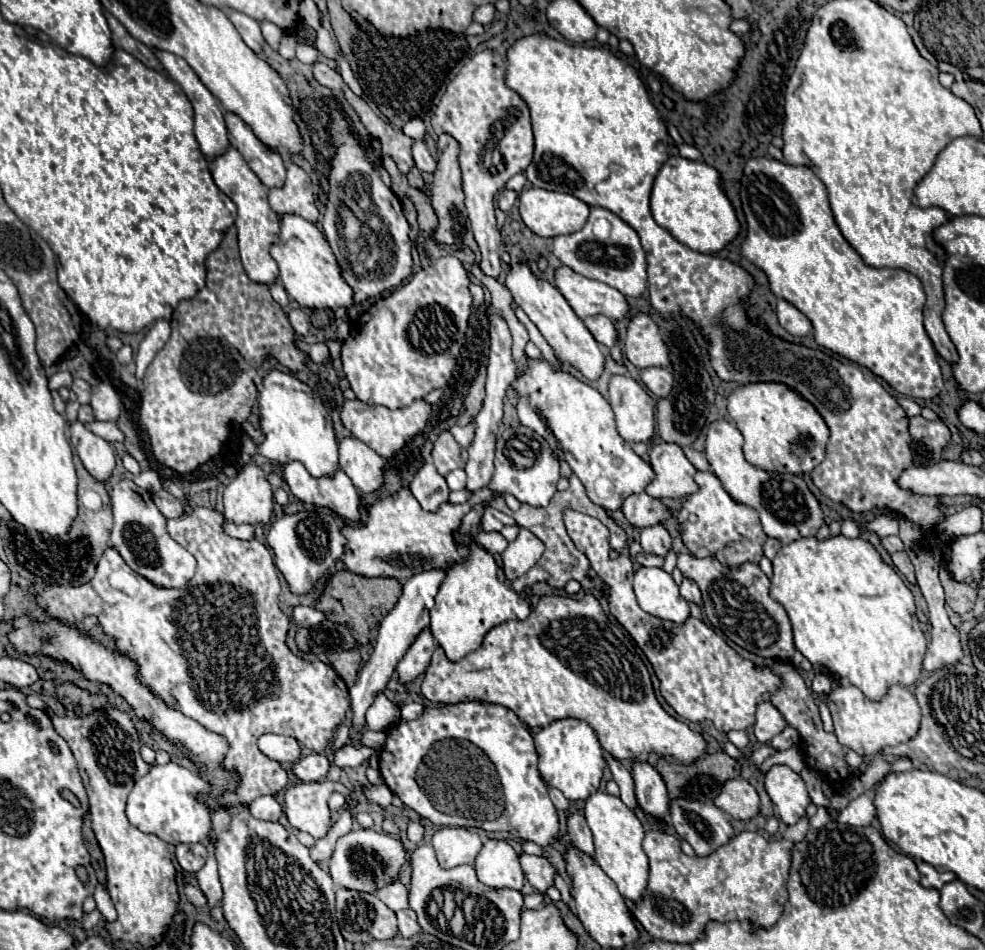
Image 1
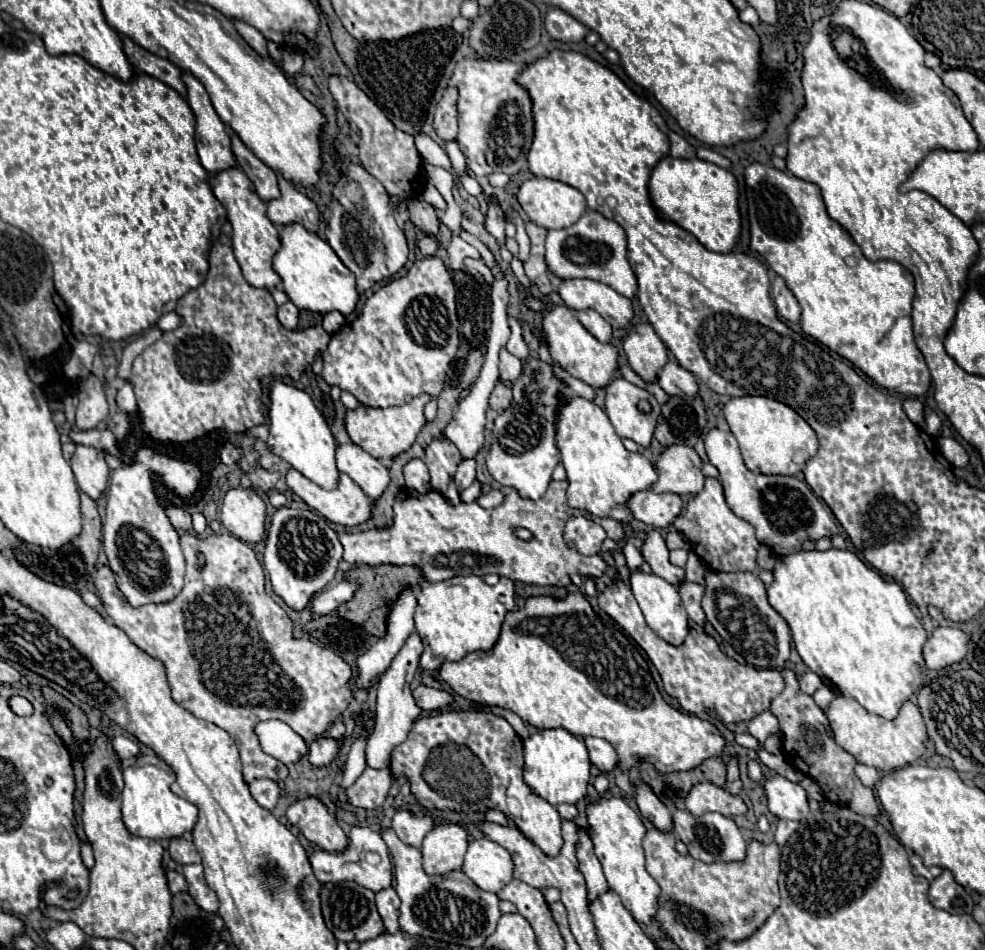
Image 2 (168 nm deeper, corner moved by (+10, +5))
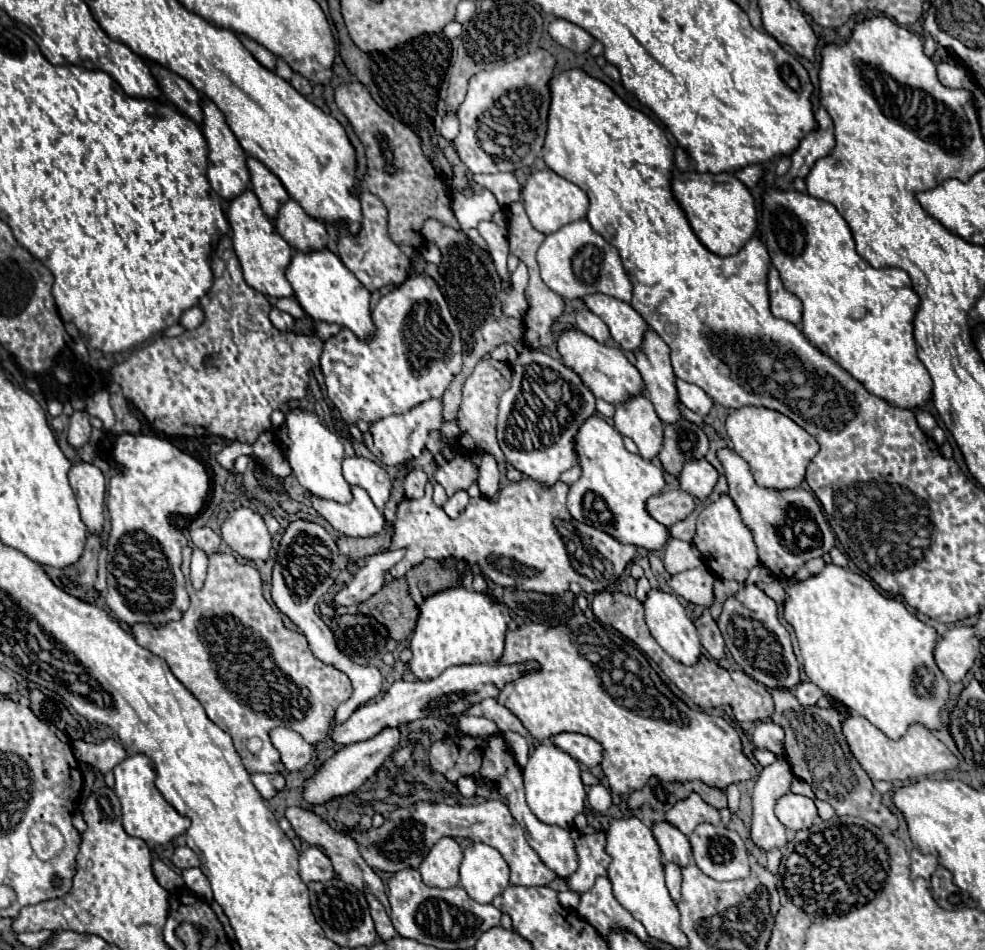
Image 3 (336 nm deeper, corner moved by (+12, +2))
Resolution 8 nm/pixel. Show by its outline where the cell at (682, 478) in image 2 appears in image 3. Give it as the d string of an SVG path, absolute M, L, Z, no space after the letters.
M706 459L688 461L678 473L680 489L698 497L700 501L706 501L710 497L716 481L718 481L718 471Z

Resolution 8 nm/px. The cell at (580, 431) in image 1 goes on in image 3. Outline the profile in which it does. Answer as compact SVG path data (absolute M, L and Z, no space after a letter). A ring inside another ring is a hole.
M592 415L580 425L574 437L574 451L578 455L582 475L574 485L570 485L570 515L576 521L610 533L622 543L644 547L646 551L662 549L668 529L664 525L658 525L646 513L646 499L658 495L664 487L662 469L656 467L652 461L644 461L640 455L628 453L622 443L622 435L600 415ZM602 509L610 513L610 521L602 521Z

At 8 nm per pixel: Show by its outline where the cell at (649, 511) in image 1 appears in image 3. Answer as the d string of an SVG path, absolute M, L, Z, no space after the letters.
M680 489L654 495L646 501L648 515L666 527L686 519L694 511L694 507L696 507L694 497L690 497Z

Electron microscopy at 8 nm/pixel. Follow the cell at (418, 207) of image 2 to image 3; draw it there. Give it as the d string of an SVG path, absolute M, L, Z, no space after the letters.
M426 219L424 221L424 227L422 227L422 237L426 239L426 241L434 241L438 247L440 247L440 251L442 251L442 263L440 263L440 275L444 277L444 281L446 281L446 285L450 285L450 287L442 287L442 293L444 293L444 297L446 297L446 301L448 301L448 305L450 305L450 311L452 311L452 315L454 315L454 319L460 323L460 331L464 333L462 335L462 341L464 341L464 353L462 353L462 371L452 379L452 383L448 385L448 389L446 389L446 393L444 393L444 397L442 397L442 405L444 405L444 413L442 413L442 419L444 421L450 421L450 419L454 419L454 415L456 415L456 411L458 411L458 407L460 407L460 397L462 397L462 385L464 385L464 381L470 377L470 373L472 373L472 369L476 367L476 363L484 357L484 355L488 355L496 345L500 345L500 343L522 343L522 337L524 337L524 323L522 321L518 321L518 319L508 319L504 313L502 313L502 309L500 309L500 295L502 295L502 287L500 287L500 277L498 277L498 273L496 273L496 269L494 269L494 263L490 261L490 255L486 253L486 251L482 251L478 245L474 245L462 231L458 231L458 229L452 229L452 227L448 227L448 225L444 225L444 223L440 223L438 219Z

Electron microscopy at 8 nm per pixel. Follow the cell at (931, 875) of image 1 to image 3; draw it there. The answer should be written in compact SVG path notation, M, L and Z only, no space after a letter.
M912 849L912 869L910 869L910 875L912 875L914 879L916 879L916 877L930 879L932 873L936 871L936 867L938 867L936 857L922 855L918 849Z

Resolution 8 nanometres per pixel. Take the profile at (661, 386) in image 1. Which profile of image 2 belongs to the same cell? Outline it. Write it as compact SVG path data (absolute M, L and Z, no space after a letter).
M668 362L660 374L658 374L658 384L662 390L666 390L670 396L680 396L680 398L696 398L698 396L698 384L696 378L680 368L674 362Z

